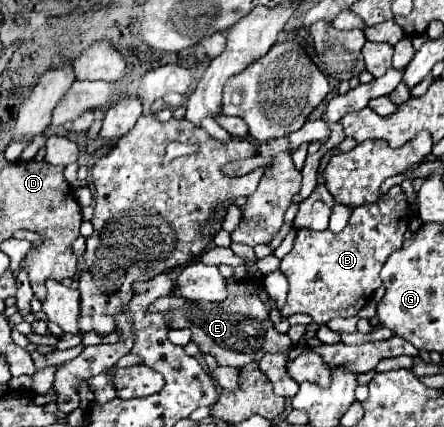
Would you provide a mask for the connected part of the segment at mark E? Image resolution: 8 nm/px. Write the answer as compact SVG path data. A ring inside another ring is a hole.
M252 280L232 282L232 284L242 284L242 290L234 288L228 294L228 298L220 304L188 302L180 296L168 296L168 298L160 298L158 302L154 302L152 310L166 312L170 328L190 328L192 340L200 346L200 350L204 354L212 354L220 366L242 368L248 362L260 360L266 352L284 352L288 348L294 348L288 334L276 332L274 324L270 322L268 314L276 304L272 300L268 304L264 304L258 298L258 292L262 286Z

